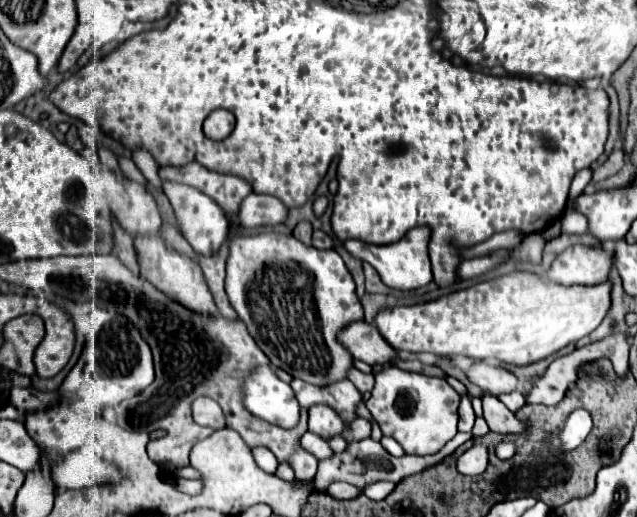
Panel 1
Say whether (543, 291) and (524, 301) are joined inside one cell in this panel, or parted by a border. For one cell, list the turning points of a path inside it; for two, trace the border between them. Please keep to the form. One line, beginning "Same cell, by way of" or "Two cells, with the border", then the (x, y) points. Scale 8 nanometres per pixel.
Same cell, by way of (533, 295)

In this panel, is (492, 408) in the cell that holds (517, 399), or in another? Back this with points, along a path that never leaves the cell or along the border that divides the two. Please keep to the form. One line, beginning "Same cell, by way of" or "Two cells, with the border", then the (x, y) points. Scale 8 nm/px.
Two cells, with the border (499, 397), (499, 400), (503, 402), (503, 404), (505, 404), (505, 406), (511, 412), (515, 413)

